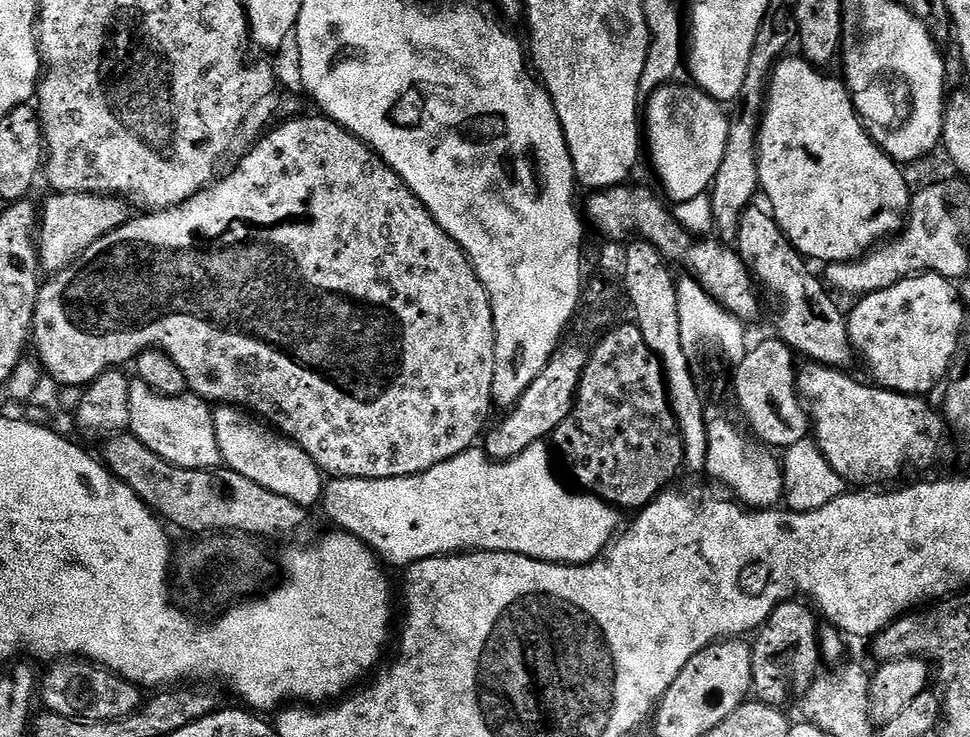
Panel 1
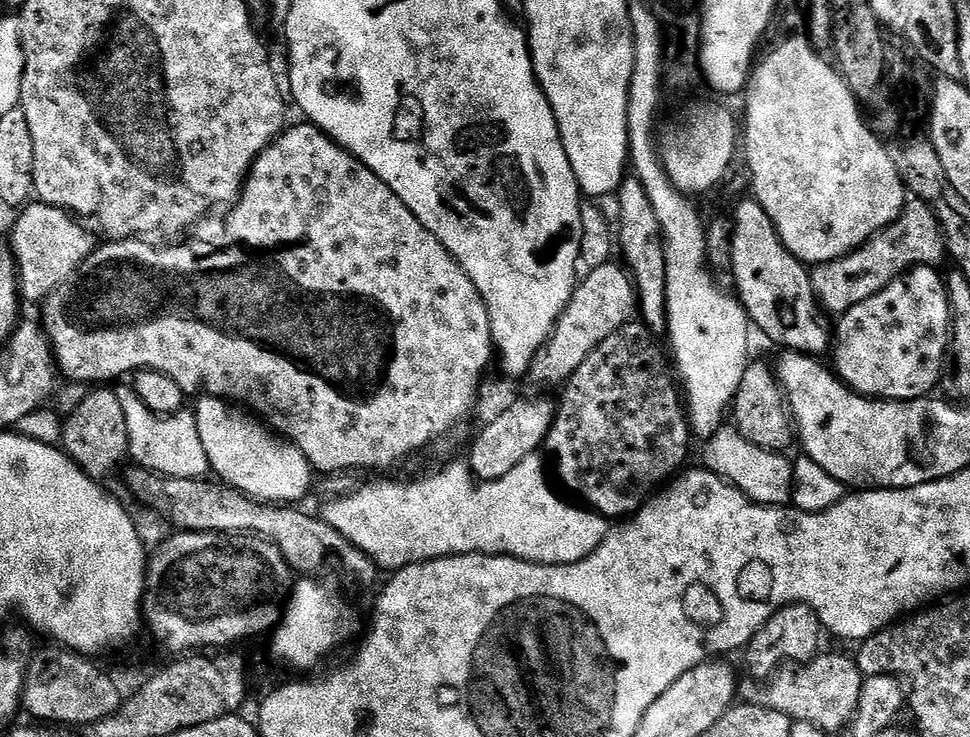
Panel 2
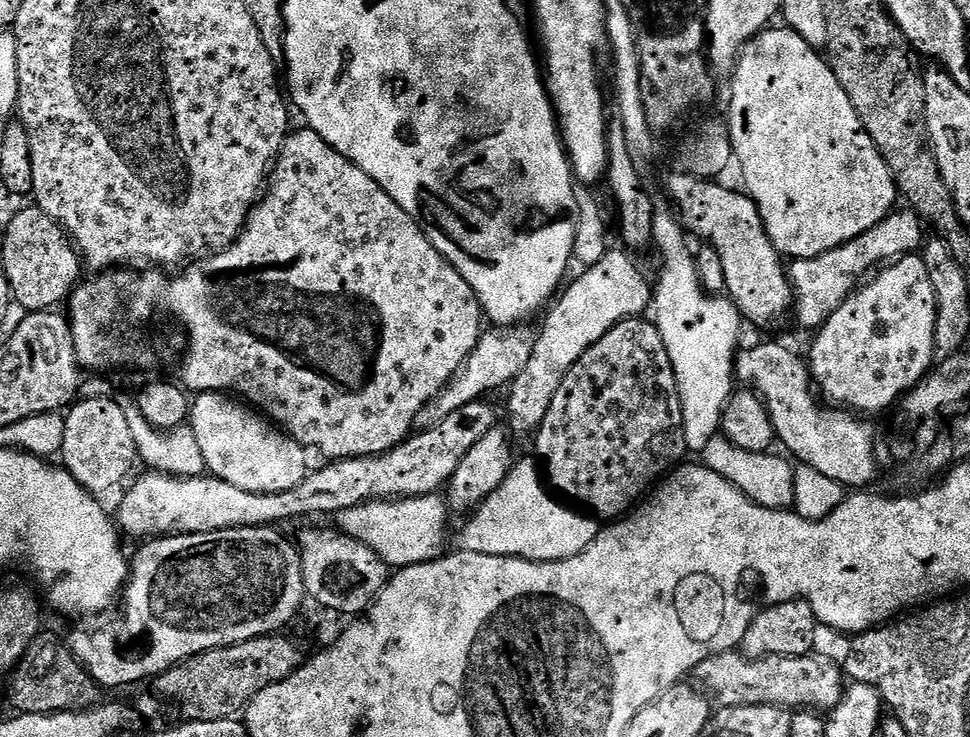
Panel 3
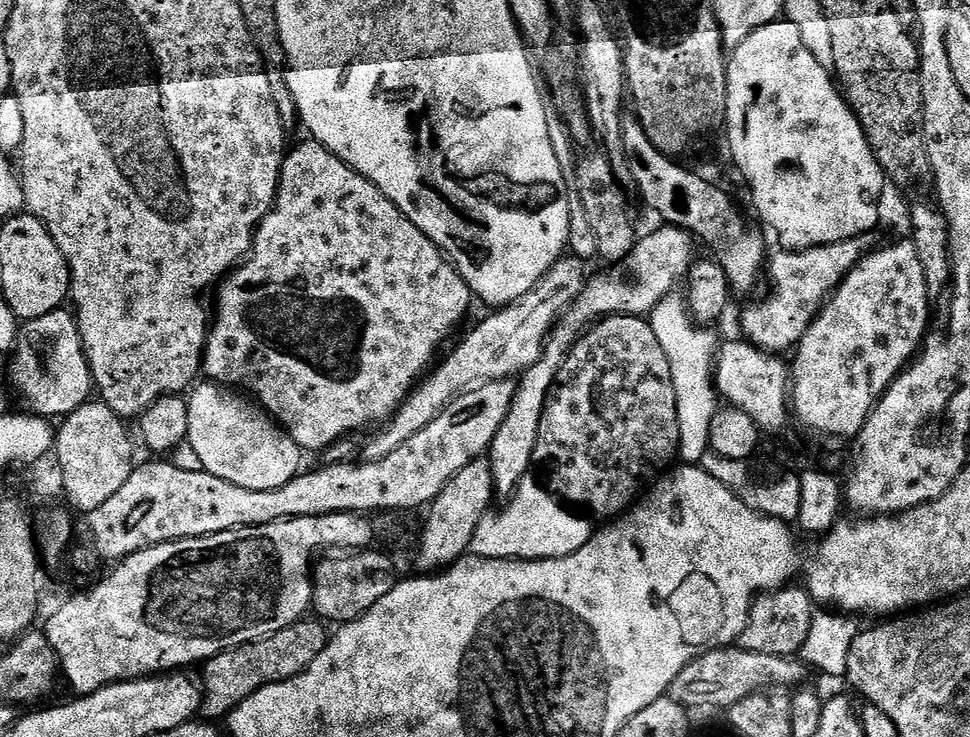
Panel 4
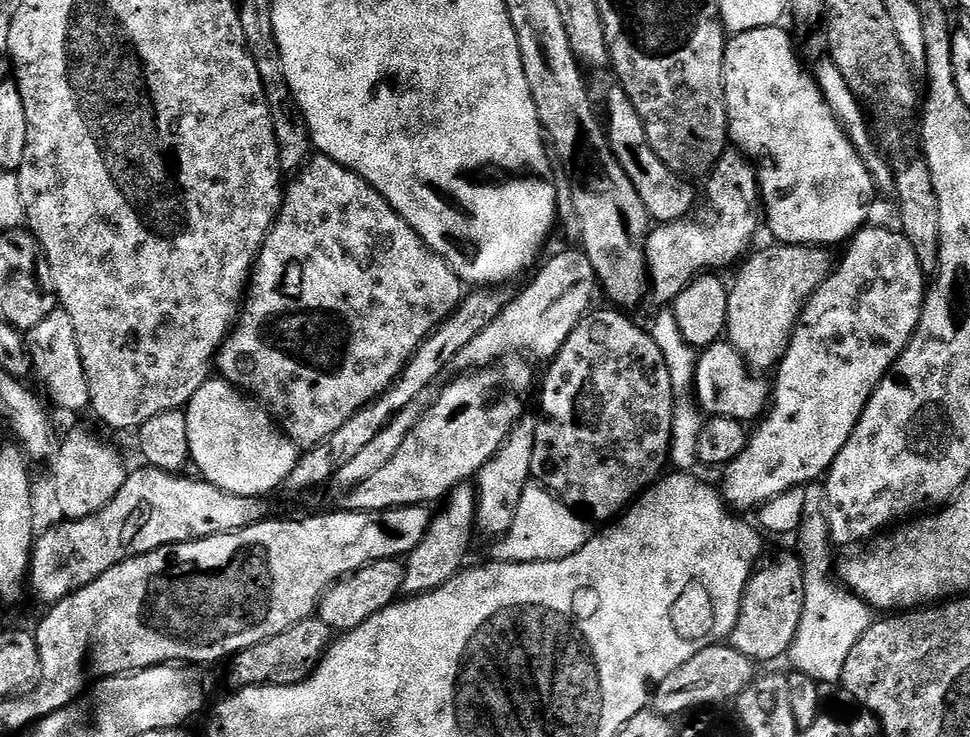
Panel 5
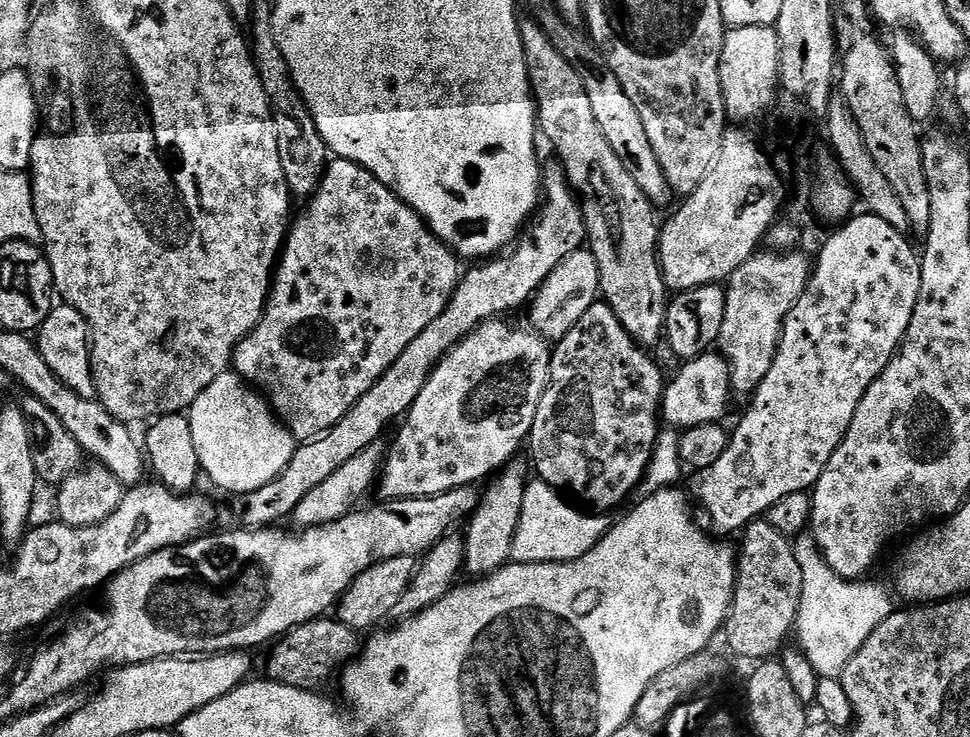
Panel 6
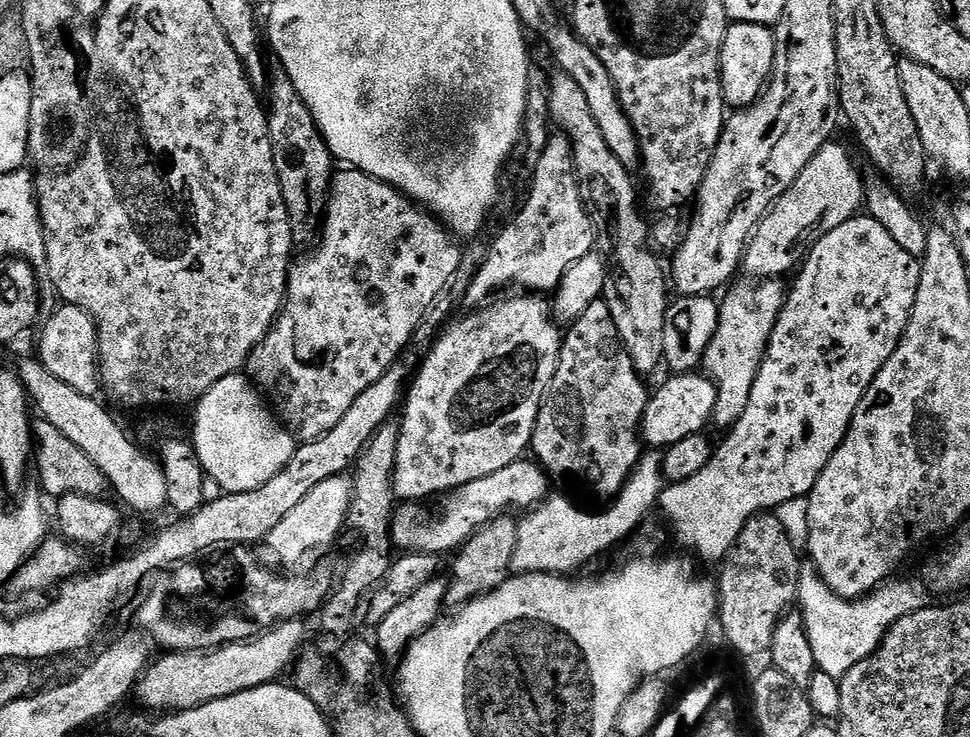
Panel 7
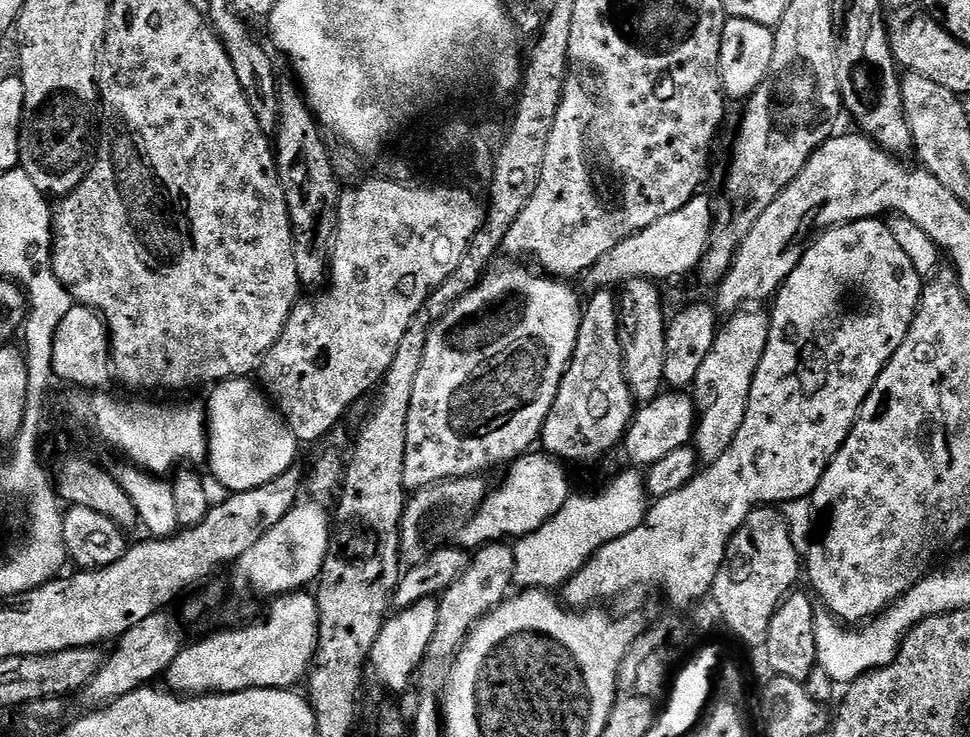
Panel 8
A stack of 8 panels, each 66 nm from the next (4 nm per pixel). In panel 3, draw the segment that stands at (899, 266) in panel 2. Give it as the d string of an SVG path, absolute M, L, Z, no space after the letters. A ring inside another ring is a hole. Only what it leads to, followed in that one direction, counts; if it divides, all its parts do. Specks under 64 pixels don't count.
M911 210L900 211L893 211L885 220L878 222L878 226L866 230L866 234L818 258L791 261L787 273L794 293L794 317L802 327L819 330L830 318L830 314L834 314L834 310L838 310L855 295L873 273L896 263L904 256L921 251L926 235L920 217Z

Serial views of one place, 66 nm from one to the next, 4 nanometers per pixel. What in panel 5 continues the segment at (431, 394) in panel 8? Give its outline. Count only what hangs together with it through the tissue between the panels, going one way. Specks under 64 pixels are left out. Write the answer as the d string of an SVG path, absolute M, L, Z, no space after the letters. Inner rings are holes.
M513 354L471 374L460 374L453 384L446 385L406 436L398 454L378 474L355 484L345 495L343 507L349 512L381 512L415 504L432 506L435 500L443 501L460 484L471 481L529 411L528 399L533 399L538 376L527 362L523 355Z

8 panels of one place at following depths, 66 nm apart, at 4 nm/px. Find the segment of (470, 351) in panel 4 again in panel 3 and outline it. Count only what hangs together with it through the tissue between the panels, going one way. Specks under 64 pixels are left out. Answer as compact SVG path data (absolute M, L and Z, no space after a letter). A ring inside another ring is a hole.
M496 328L493 332L485 331L481 335L478 346L468 355L468 361L456 373L451 384L446 385L436 399L424 407L418 421L421 429L434 428L443 422L454 410L462 410L462 406L487 397L487 392L495 388L511 385L512 379L530 362L530 354L536 345L537 333L528 328Z

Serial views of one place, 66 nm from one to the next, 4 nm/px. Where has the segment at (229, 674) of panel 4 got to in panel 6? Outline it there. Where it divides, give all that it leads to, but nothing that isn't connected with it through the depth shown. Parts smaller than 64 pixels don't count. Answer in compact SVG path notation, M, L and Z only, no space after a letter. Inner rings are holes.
M321 618L293 628L291 632L279 637L271 648L267 676L271 683L319 693L323 689L320 687L330 683L335 676L337 679L341 669L361 651L362 640L353 628L346 626L340 619Z

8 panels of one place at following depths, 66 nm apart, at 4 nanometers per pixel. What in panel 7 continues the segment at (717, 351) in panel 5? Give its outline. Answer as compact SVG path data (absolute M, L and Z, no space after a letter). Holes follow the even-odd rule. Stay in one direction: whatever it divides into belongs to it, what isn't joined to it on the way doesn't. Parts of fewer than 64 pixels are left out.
M699 371L687 374L672 374L660 389L651 393L644 411L642 440L645 445L656 450L666 450L682 438L701 435L704 427L709 427L714 414L716 383Z

